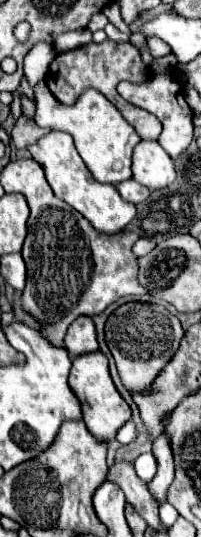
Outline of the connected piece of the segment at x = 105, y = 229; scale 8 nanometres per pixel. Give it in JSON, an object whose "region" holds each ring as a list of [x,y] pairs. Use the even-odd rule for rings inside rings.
{"region":[[[52,131],[52,133],[44,135],[42,139],[38,139],[34,145],[30,145],[28,151],[42,165],[54,195],[58,199],[66,201],[78,213],[82,213],[92,223],[94,229],[98,229],[102,233],[120,233],[136,217],[136,207],[132,203],[126,203],[120,197],[120,193],[116,191],[116,187],[102,185],[90,175],[86,163],[80,159],[80,155],[78,155],[78,151],[74,147],[72,135]],[[50,163],[54,163],[54,165],[50,165]]]}

